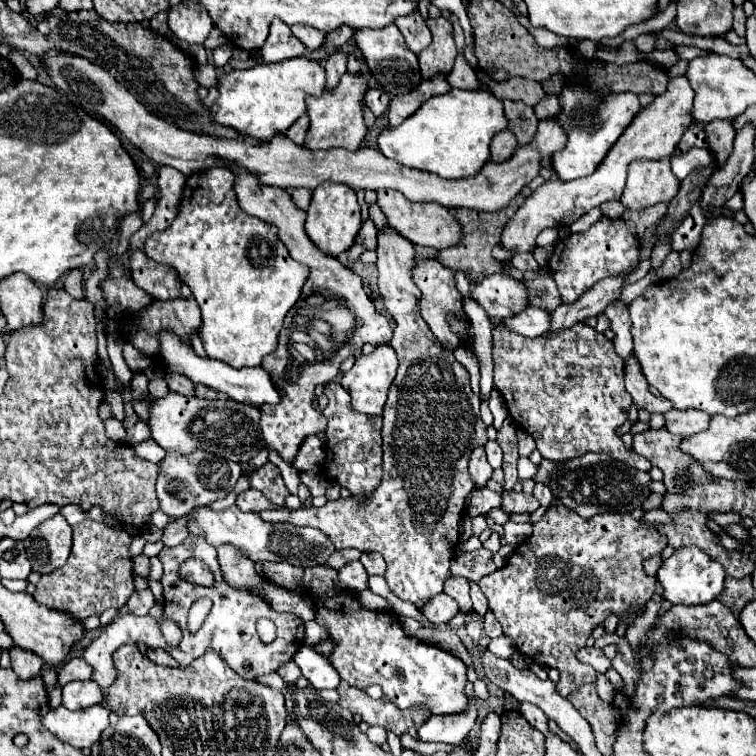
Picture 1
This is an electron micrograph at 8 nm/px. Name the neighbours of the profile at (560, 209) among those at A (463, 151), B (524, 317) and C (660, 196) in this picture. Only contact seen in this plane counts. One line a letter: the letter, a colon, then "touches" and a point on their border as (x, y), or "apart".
A: apart
B: apart
C: touches (634, 160)

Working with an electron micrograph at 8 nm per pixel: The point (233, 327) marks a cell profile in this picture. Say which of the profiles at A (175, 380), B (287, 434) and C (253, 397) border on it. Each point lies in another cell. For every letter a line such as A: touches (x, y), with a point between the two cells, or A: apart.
A: apart
B: touches (271, 352)
C: touches (230, 364)

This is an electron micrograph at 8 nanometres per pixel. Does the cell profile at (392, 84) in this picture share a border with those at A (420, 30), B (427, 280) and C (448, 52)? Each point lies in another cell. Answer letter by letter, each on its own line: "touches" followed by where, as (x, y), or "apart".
A: touches (404, 39)
B: apart
C: touches (419, 67)

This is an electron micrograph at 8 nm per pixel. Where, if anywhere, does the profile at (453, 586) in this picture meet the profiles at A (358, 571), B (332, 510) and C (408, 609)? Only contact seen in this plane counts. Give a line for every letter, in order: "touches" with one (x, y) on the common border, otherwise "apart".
A: apart
B: touches (444, 582)
C: apart

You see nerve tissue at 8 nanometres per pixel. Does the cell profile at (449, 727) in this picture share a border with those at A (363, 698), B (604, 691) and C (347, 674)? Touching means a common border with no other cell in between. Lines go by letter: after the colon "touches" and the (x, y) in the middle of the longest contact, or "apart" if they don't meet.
A: touches (420, 726)
B: apart
C: touches (453, 713)

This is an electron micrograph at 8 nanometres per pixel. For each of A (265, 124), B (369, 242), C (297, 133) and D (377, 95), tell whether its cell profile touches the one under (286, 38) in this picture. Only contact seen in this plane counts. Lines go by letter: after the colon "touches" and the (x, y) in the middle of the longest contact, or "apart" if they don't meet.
A: touches (284, 60)
B: apart
C: apart
D: apart

